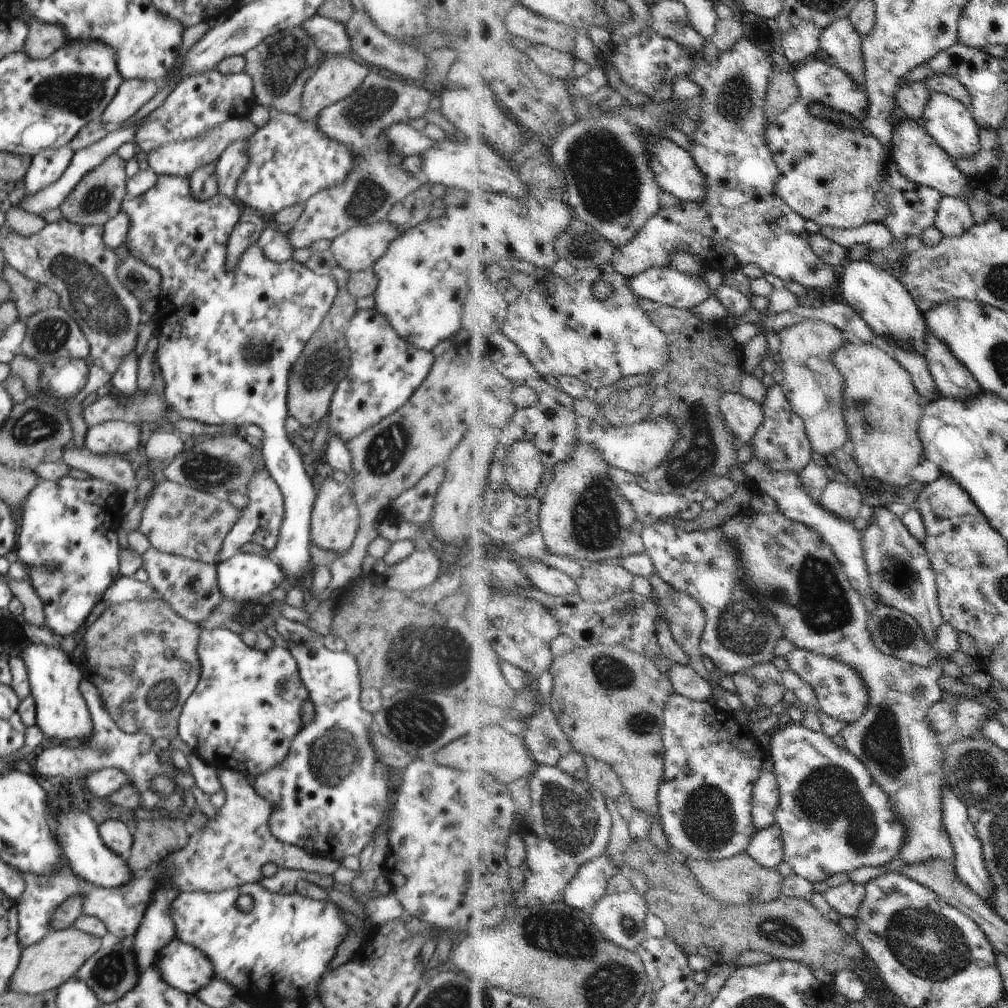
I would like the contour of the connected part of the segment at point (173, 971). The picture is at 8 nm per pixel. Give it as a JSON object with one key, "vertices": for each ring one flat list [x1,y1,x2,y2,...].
{"vertices":[[174,938,168,942,154,962,160,978,182,992,195,995,214,980,214,968,197,948]]}

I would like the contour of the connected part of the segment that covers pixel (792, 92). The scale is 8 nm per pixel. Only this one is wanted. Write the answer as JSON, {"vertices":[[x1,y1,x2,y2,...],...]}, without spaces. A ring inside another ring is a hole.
{"vertices":[[786,72,774,77,766,102,766,114,770,120,778,120,786,110,792,108,802,96,800,84,796,80,795,72]]}

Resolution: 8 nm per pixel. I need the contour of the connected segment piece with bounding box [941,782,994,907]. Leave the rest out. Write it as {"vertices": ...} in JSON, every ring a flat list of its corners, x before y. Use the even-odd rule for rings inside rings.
{"vertices":[[944,782,944,788,942,788,942,808,944,809,944,821,945,827,948,829,950,840,953,841,954,854,956,854,955,864,959,872,961,880,964,880,986,904,992,907,990,904,990,894,992,892,992,882,988,880,988,870,984,866,984,856,982,856,982,844,980,844,980,838,978,838,978,831,975,825,970,822,968,816,967,806,954,796,954,792,950,790,950,786,947,782]]}

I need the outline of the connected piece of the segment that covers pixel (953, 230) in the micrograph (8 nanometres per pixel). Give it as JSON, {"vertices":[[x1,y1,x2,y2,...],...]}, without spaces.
{"vertices":[[942,197,940,210,937,211,936,222,933,225,944,237,962,236,974,224,972,212,966,202,958,197]]}

